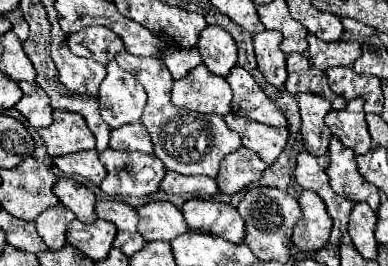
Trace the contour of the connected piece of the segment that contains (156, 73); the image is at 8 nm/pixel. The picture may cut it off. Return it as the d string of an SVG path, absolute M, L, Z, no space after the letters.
M119 52L115 56L117 64L131 72L147 92L147 106L143 110L141 122L145 124L151 140L153 140L153 154L165 164L167 170L185 174L185 176L209 176L215 178L221 166L221 160L241 148L241 138L237 132L231 132L221 116L215 114L197 114L191 110L183 110L171 104L171 86L173 78L159 58L145 58L133 56L129 52Z

